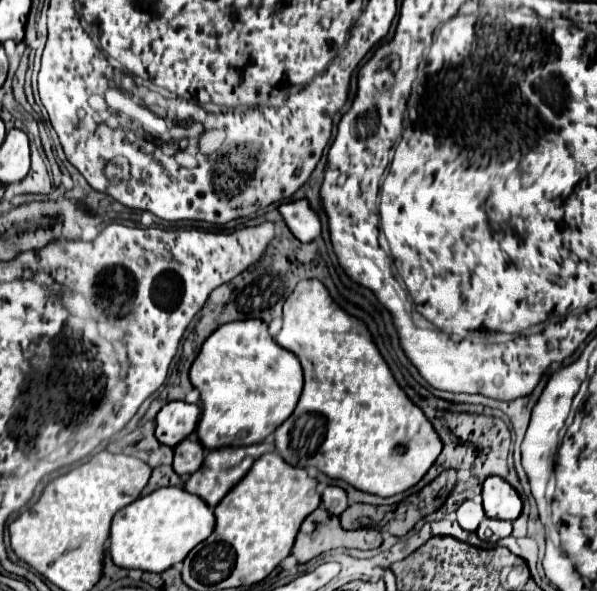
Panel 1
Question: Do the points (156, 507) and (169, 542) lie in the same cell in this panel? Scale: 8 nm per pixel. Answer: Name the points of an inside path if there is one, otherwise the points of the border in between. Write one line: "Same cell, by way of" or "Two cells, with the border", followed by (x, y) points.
Same cell, by way of (168, 524)

